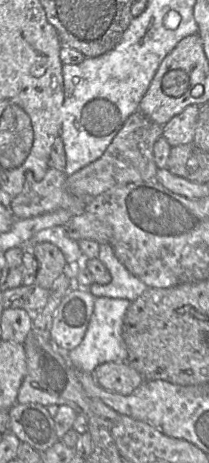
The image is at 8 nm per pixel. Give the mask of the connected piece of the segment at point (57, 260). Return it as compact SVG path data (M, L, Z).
M38 243L33 245L30 250L38 262L35 285L49 290L61 274L69 271L62 251L54 244Z

